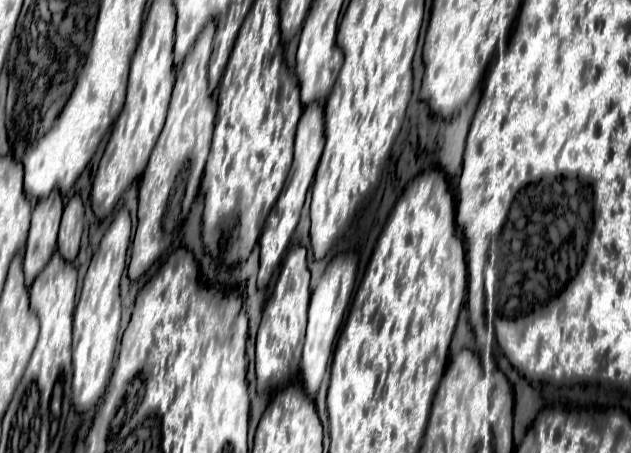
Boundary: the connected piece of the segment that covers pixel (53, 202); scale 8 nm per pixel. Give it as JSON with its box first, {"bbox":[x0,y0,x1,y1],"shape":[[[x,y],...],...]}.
{"bbox":[24,190,62,286],"shape":[[[54,190],[54,194],[48,194],[46,198],[38,200],[38,204],[32,210],[30,234],[24,250],[26,286],[32,284],[32,280],[46,266],[52,252],[56,250],[56,234],[62,216],[62,206],[62,196],[58,194],[58,190]]]}

